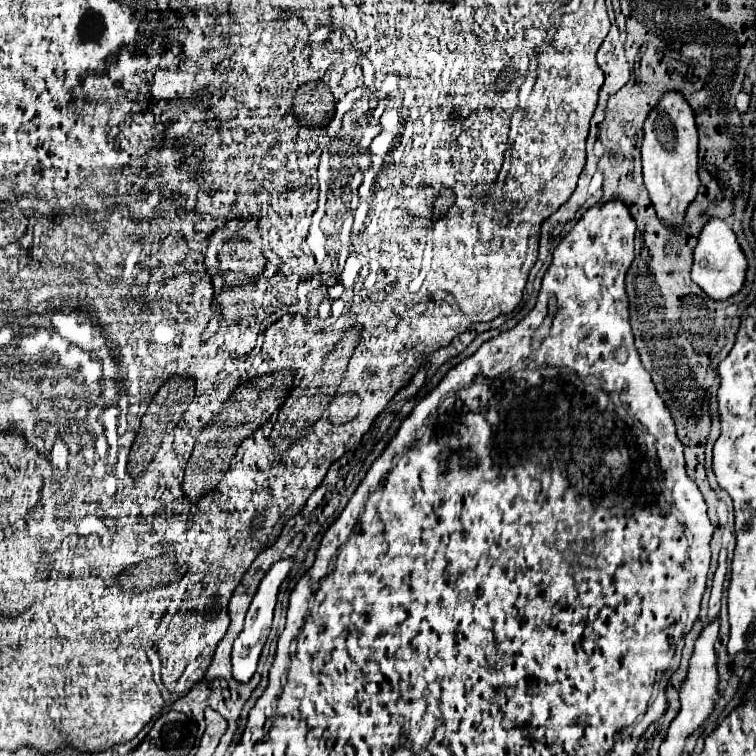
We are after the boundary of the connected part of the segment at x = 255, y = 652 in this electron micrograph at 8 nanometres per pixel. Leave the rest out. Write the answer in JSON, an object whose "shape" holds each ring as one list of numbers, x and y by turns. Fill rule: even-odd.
{"shape":[[280,559,278,563,274,563,262,577,260,585,258,585,258,591,250,603,250,609,246,613,246,623,244,623,244,629,240,631,240,635,236,637,234,641,234,647,232,647,232,677,240,683,248,683,252,677,254,677,254,671,256,671,256,665,258,665,258,657,260,657,260,651,266,643,266,637,270,633,270,625,272,625,272,615,274,615,274,605,276,605,276,597,278,597,278,589,282,585,282,581,286,579,290,567,292,567,294,559]]}

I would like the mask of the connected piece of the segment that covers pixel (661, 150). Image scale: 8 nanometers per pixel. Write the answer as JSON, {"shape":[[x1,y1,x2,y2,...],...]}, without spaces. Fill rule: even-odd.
{"shape":[[666,93,660,105,648,115,642,141,644,185,660,221,672,229,682,229,688,205,696,199,698,177,698,133,694,113,680,93]]}

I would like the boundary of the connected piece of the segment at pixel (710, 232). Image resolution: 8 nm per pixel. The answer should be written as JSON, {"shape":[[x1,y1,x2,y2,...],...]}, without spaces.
{"shape":[[710,219,700,235,700,241,694,249,694,267,692,267,692,281,714,301,726,301,732,295,742,291,746,279,748,261,744,251,738,245,738,239,732,231,732,225,722,219]]}

